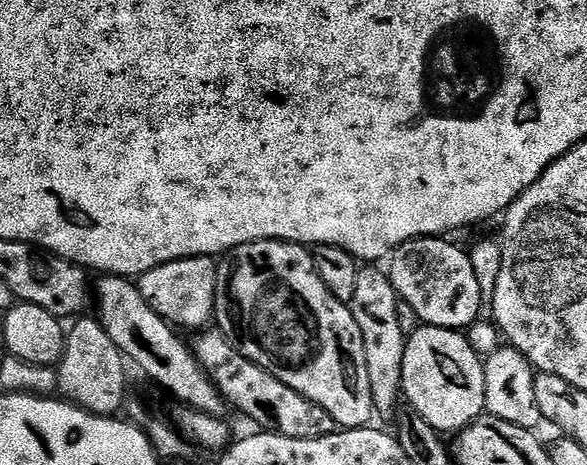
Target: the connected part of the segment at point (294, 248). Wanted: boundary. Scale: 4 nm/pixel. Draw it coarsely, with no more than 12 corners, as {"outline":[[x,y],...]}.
{"outline":[[303,244],[232,252],[240,351],[342,429],[375,418],[362,331]]}

